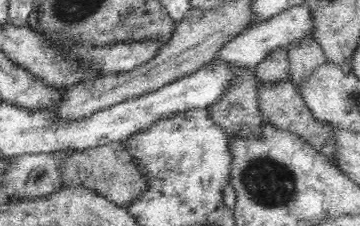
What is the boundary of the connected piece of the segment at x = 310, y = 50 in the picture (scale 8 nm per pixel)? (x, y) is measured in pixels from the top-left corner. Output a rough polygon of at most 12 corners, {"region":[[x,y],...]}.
{"region":[[313,35],[288,45],[290,80],[298,89],[327,62]]}

